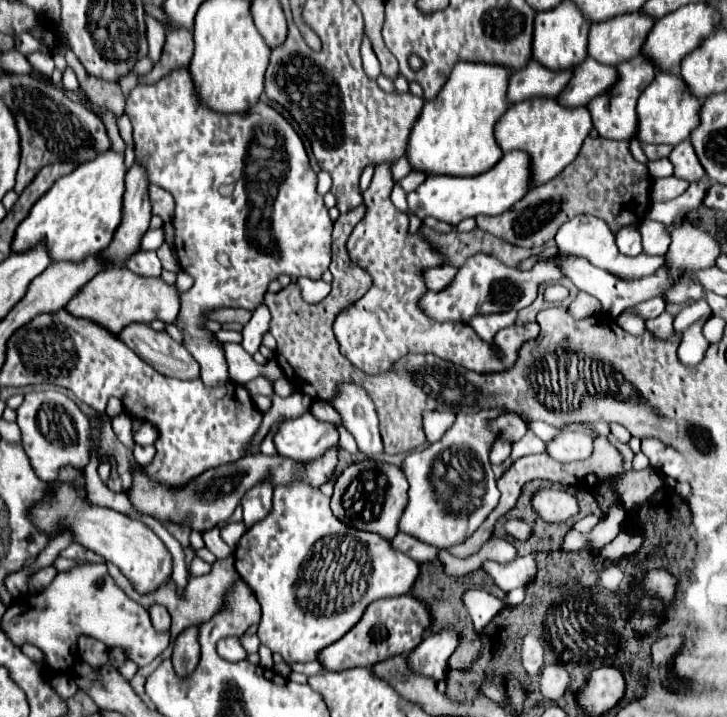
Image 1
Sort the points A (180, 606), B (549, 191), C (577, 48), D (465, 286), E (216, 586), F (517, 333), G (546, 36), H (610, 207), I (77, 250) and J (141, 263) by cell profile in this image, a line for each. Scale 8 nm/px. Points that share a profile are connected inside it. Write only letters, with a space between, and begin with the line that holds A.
A E
B H
C G
D
F
I
J

